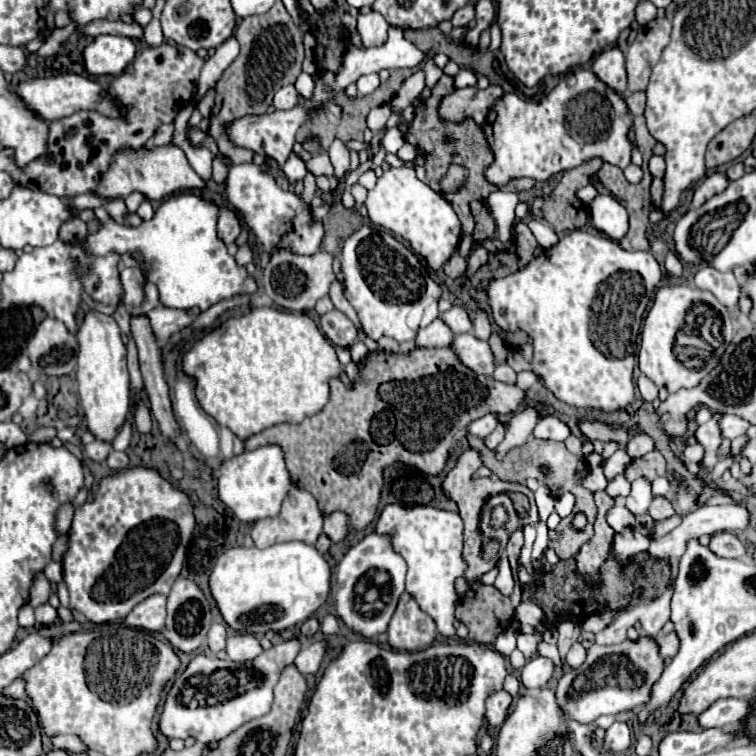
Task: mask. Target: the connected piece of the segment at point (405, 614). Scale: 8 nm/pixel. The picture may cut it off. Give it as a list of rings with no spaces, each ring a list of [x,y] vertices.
[[[402,593],[402,599],[388,625],[388,643],[398,651],[418,651],[430,647],[436,637],[434,621],[418,607],[410,593]]]

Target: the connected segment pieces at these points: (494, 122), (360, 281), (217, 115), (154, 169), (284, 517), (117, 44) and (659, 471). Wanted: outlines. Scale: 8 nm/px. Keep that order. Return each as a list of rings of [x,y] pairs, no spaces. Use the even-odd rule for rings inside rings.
[[[578,69],[562,75],[560,83],[538,103],[522,101],[516,93],[502,95],[492,105],[482,129],[494,153],[494,163],[486,169],[486,179],[498,187],[504,187],[512,177],[547,182],[552,175],[570,171],[594,157],[626,169],[634,149],[628,137],[632,115],[622,95],[606,87],[594,73],[590,73],[588,83],[582,87]]]
[[[368,225],[354,231],[344,241],[340,267],[342,267],[342,275],[344,275],[344,279],[342,279],[344,297],[356,309],[362,329],[368,337],[378,341],[382,335],[388,335],[388,337],[396,339],[398,343],[412,341],[420,327],[430,325],[438,317],[438,299],[440,299],[442,287],[430,277],[430,271],[424,265],[424,261],[404,241],[398,241],[388,231],[384,231],[380,227],[368,227]]]
[[[282,1],[274,3],[274,7],[262,15],[252,15],[238,21],[234,37],[240,43],[240,55],[228,65],[228,69],[216,83],[216,103],[210,115],[210,135],[216,139],[220,153],[228,155],[232,163],[238,165],[250,163],[254,153],[228,143],[222,125],[248,113],[250,115],[266,113],[266,109],[272,105],[274,93],[286,83],[294,83],[296,77],[302,73],[304,47],[302,47],[302,33],[292,21],[290,13],[284,9]]]
[[[162,145],[162,147],[154,147],[154,149],[122,149],[116,151],[112,155],[110,167],[106,169],[106,173],[100,175],[98,179],[98,187],[94,189],[94,193],[102,199],[114,199],[114,197],[128,197],[130,193],[138,191],[148,199],[154,201],[162,201],[164,197],[178,193],[180,189],[202,189],[204,181],[196,175],[196,171],[190,167],[186,155],[182,153],[182,149],[178,145]]]
[[[292,487],[292,491],[288,493],[288,497],[282,503],[282,511],[272,517],[272,519],[260,519],[254,523],[252,527],[252,539],[258,547],[270,547],[274,543],[284,543],[284,541],[302,541],[306,545],[314,545],[318,535],[322,533],[322,511],[318,509],[316,499],[298,487]]]
[[[98,35],[94,37],[82,57],[90,75],[120,75],[134,59],[136,47],[128,37]]]
[[[658,451],[646,453],[640,459],[634,459],[626,469],[626,479],[632,483],[638,477],[644,477],[648,481],[654,481],[656,477],[666,473],[666,461]]]

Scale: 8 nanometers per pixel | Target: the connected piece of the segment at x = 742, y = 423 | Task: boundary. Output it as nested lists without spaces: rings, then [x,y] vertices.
[[[726,415],[726,417],[722,417],[722,421],[720,421],[722,436],[730,440],[745,434],[749,426],[750,423],[747,422],[746,419],[738,417],[738,415]]]

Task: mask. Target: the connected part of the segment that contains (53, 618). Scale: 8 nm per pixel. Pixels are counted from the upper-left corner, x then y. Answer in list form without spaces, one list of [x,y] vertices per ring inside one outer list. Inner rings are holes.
[[[40,605],[38,609],[36,609],[36,623],[38,625],[46,625],[46,627],[50,627],[50,625],[54,625],[58,621],[58,613],[56,613],[56,609],[52,607],[52,605]]]

